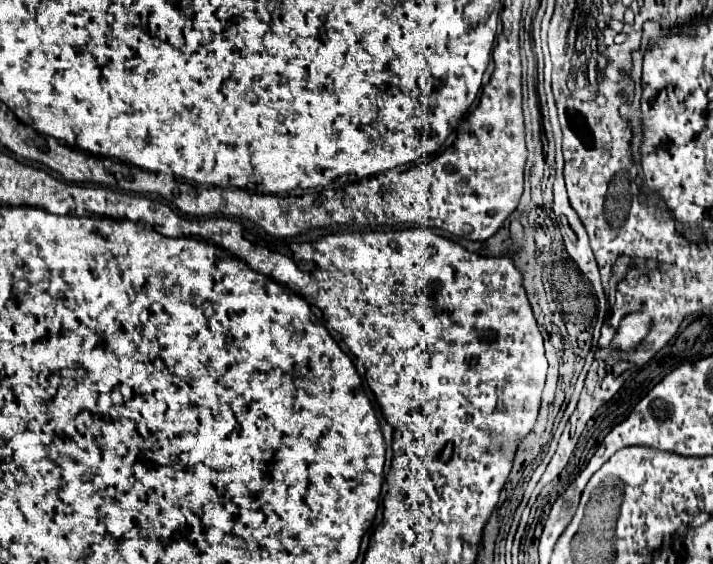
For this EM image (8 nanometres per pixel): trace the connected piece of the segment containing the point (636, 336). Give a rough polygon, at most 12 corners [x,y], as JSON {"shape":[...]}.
{"shape":[[627,315],[613,349],[633,349],[649,331],[649,317]]}

